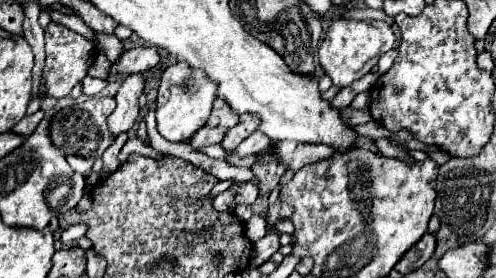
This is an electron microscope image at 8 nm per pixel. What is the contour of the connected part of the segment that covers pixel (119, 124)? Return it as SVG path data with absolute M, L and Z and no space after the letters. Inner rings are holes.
M130 74L122 86L118 88L114 100L116 100L116 110L108 116L108 128L112 136L118 136L120 132L128 132L134 122L140 116L138 108L138 98L144 90L144 76L142 74Z

